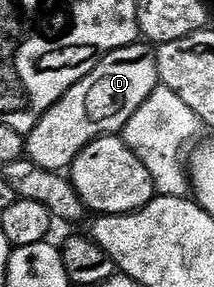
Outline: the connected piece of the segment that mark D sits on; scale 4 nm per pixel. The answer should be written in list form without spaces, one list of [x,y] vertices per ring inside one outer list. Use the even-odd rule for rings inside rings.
[[[139,41],[128,45],[124,49],[116,49],[112,53],[102,56],[98,60],[96,69],[88,73],[56,105],[49,107],[40,117],[40,121],[30,130],[29,135],[25,136],[25,154],[37,167],[43,167],[49,171],[65,172],[73,163],[74,158],[92,141],[96,141],[101,135],[118,135],[128,125],[128,121],[152,97],[152,93],[160,86],[158,77],[158,56],[145,42]]]

